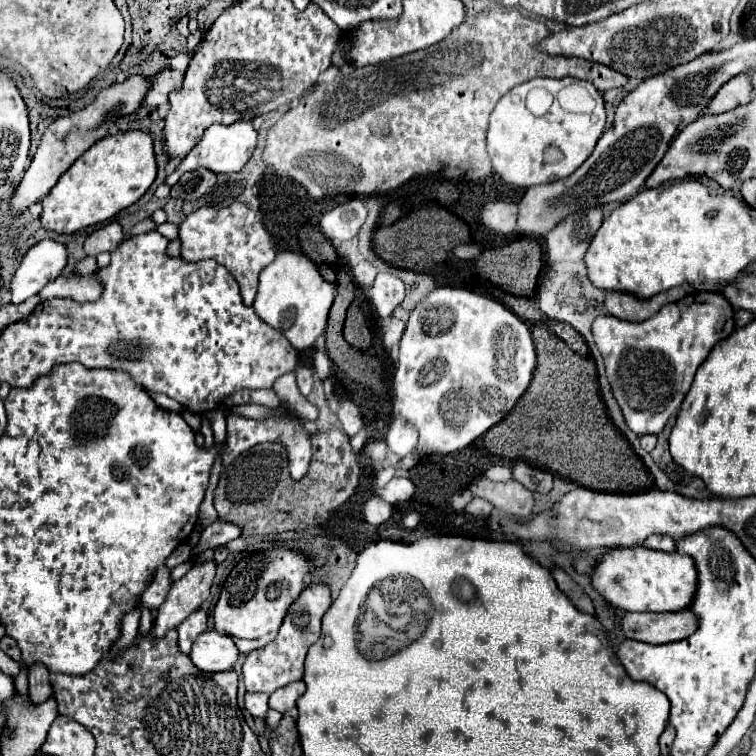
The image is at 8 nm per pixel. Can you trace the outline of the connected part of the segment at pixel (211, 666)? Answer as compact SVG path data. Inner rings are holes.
M207 631L191 649L191 661L205 673L229 671L239 659L239 651L231 637L225 637L217 631Z

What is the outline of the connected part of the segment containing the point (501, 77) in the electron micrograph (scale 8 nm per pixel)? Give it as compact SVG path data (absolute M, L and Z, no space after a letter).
M495 5L491 9L487 9L485 13L477 15L473 21L465 21L463 25L459 25L459 29L455 29L449 37L445 37L439 45L431 45L423 51L415 51L403 57L397 57L393 61L385 61L379 65L371 65L371 67L361 67L355 69L349 75L337 75L337 79L333 83L323 83L317 89L313 89L311 93L305 93L299 101L297 107L291 107L267 133L267 145L263 151L263 161L267 165L271 165L275 169L277 175L287 175L291 179L295 179L297 183L301 183L311 197L321 199L327 195L375 195L375 193L385 193L391 189L397 189L399 185L407 183L411 177L415 175L425 175L425 173L441 173L447 179L469 179L469 181L477 181L477 179L485 179L493 173L493 165L491 159L487 155L485 149L485 131L487 131L487 119L489 113L493 111L493 107L497 105L497 101L511 91L515 85L521 85L525 81L537 79L537 77L575 77L575 79L585 79L591 81L601 93L615 89L615 87L625 87L627 85L627 77L615 69L603 67L599 63L591 63L591 61L579 61L579 59L567 59L567 57L547 57L547 53L537 51L537 43L547 37L549 31L545 29L543 23L533 21L529 17L523 17L517 9L507 9L501 5Z

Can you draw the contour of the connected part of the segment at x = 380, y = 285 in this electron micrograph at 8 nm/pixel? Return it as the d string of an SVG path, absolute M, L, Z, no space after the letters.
M379 273L369 291L371 305L377 309L377 313L381 313L381 317L391 315L393 309L403 301L403 297L405 297L403 281L399 281L391 273Z

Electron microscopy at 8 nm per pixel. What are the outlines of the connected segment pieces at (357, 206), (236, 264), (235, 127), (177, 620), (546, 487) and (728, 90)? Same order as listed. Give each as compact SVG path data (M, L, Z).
M351 199L321 217L321 231L333 243L347 241L357 235L365 217L367 217L367 209L363 201Z
M233 203L223 209L205 209L205 207L197 209L179 225L179 239L183 243L183 249L181 249L183 259L187 261L215 259L217 263L225 265L237 279L245 305L251 305L255 301L259 273L277 255L275 245L269 233L265 231L263 223L245 203Z
M235 121L233 125L211 125L207 133L203 135L203 139L191 149L191 153L179 163L179 167L165 179L165 183L175 185L183 173L199 169L199 167L211 169L213 173L239 171L249 161L255 145L257 145L257 131L253 129L251 121Z
M215 561L195 565L187 575L173 583L167 599L157 611L153 625L153 639L159 641L171 629L177 629L195 609L209 597L209 589L215 577Z
M515 461L513 467L513 479L523 483L527 489L531 489L533 493L549 493L551 491L551 483L553 483L553 475L545 469L533 467L527 461Z
M745 73L739 77L733 77L715 93L715 97L703 109L703 115L715 115L715 113L731 111L739 105L745 105L751 99L751 95L753 95L753 85L749 83L749 77Z

